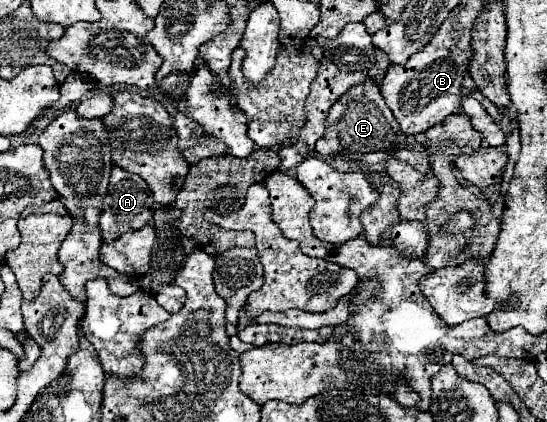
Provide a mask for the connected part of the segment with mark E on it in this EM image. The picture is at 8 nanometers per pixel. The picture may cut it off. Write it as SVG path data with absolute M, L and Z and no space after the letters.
M371 80L365 84L353 86L343 94L329 110L325 120L325 134L317 140L315 152L319 158L329 160L329 156L349 156L361 164L379 164L397 156L397 150L409 144L409 138L401 132L399 124L393 118L391 110L377 110L377 104L383 104L379 86Z

